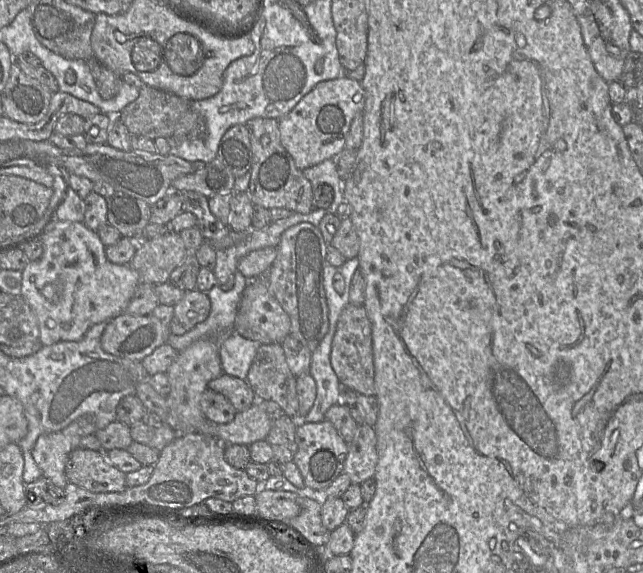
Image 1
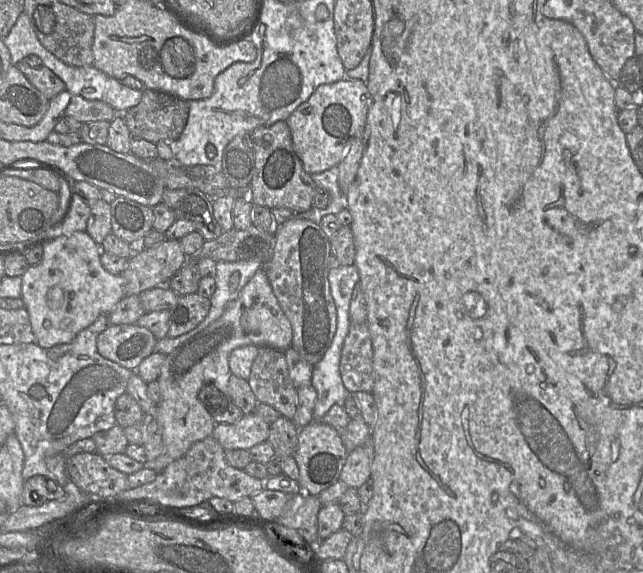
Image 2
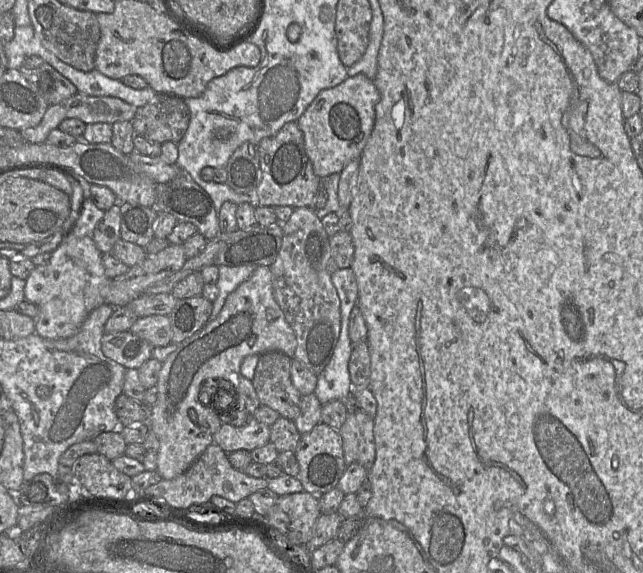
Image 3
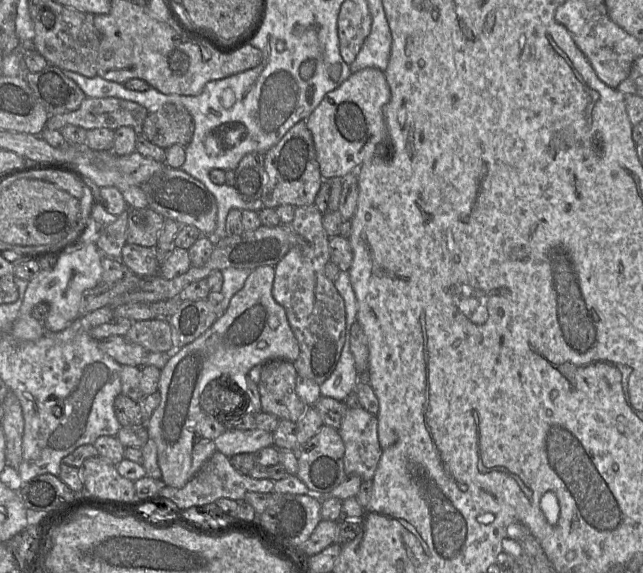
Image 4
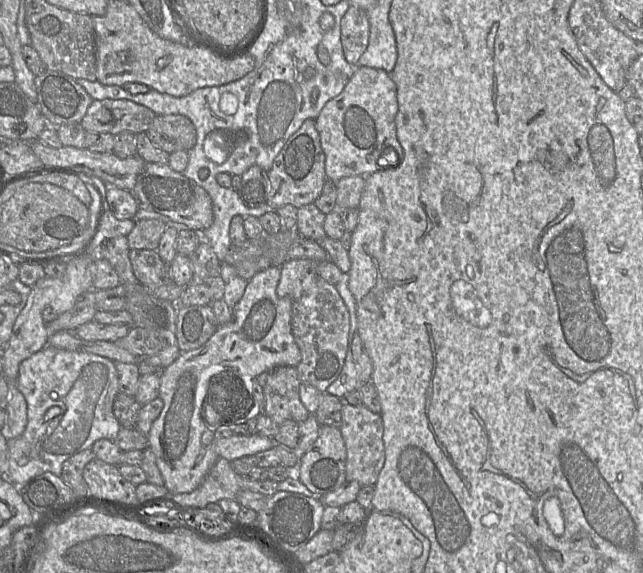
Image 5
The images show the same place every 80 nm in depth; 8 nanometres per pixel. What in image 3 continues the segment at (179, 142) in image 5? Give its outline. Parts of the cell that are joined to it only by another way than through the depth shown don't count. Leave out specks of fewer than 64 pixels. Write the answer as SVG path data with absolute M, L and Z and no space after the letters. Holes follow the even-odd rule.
M157 93L146 105L137 108L130 121L135 135L159 144L180 142L190 122L190 110L184 99Z

